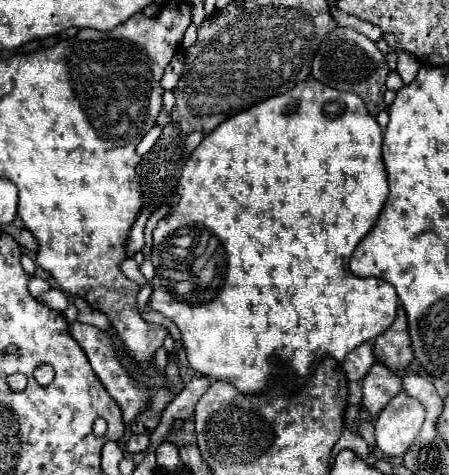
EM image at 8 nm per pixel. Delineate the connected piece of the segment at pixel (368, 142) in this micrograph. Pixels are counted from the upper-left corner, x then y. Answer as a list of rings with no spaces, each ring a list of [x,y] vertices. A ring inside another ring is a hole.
[[[309,78],[299,82],[293,90],[283,96],[273,96],[269,100],[259,102],[257,106],[239,112],[227,118],[215,132],[207,134],[203,142],[193,150],[189,160],[185,162],[183,174],[179,178],[177,194],[179,202],[173,212],[163,218],[153,230],[153,264],[155,264],[155,288],[151,294],[151,308],[173,320],[183,336],[185,354],[189,366],[205,378],[223,380],[233,384],[241,394],[261,394],[271,386],[274,375],[285,370],[287,362],[301,384],[309,380],[313,374],[313,364],[319,356],[331,356],[337,362],[343,362],[345,356],[355,350],[359,344],[369,342],[383,334],[395,320],[397,310],[397,292],[395,288],[379,278],[359,278],[349,272],[349,258],[355,246],[367,236],[373,224],[379,218],[379,212],[387,200],[387,172],[381,158],[381,128],[377,120],[367,112],[363,100],[351,92],[341,92],[335,88],[327,88],[317,80]]]

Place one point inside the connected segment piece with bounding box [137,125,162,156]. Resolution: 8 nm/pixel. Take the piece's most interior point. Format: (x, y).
(151, 137)

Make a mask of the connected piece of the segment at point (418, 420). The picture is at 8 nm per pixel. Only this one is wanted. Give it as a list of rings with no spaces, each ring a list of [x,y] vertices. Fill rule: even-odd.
[[[399,392],[375,420],[377,448],[385,456],[403,456],[413,444],[425,418],[425,408],[419,400]]]

